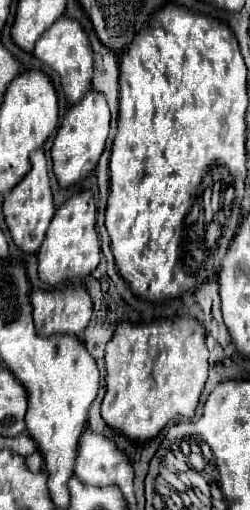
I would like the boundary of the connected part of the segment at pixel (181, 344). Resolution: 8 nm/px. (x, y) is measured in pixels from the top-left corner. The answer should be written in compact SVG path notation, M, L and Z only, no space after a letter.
M159 318L147 324L121 322L105 348L107 394L101 404L103 420L131 440L145 442L155 438L171 420L177 420L177 416L191 418L207 382L207 358L209 350L205 344L205 328L195 318Z

